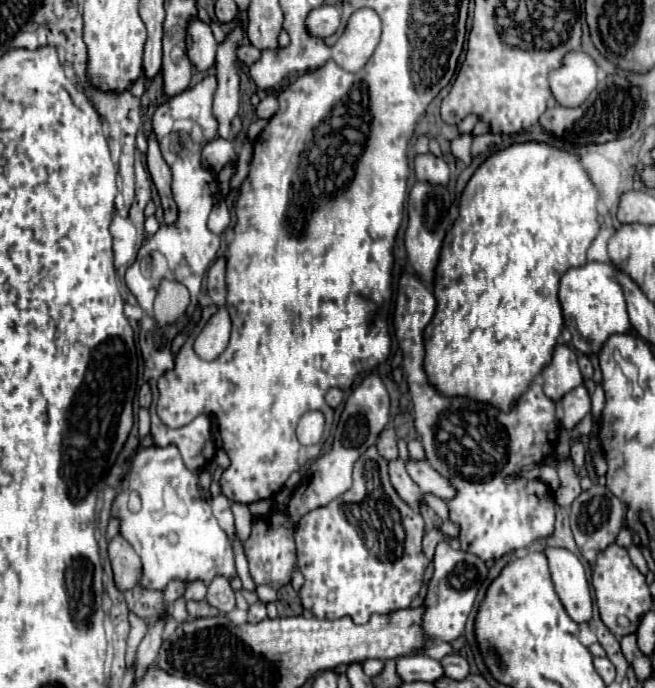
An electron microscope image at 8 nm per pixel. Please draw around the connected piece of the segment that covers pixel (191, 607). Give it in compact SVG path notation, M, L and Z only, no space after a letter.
M187 601L187 611L191 617L215 617L219 613L207 601Z

